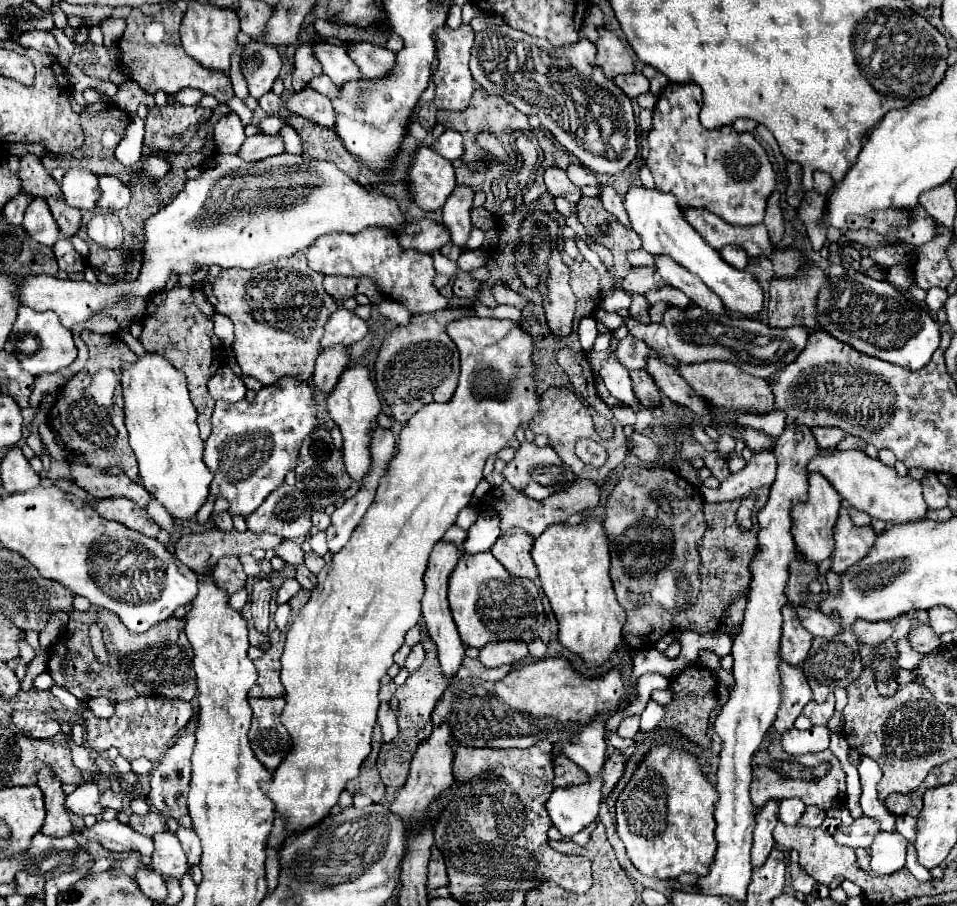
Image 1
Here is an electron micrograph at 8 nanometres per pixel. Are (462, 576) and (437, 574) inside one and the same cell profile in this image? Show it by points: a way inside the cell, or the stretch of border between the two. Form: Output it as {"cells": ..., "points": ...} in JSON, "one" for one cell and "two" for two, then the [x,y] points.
{"cells":"two","points":[[461,555],[454,571],[450,574],[447,597],[454,622],[465,647]]}

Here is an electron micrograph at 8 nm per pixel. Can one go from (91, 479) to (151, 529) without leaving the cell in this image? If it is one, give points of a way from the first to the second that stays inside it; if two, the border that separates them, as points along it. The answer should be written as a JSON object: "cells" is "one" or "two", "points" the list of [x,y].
{"cells":"two","points":[[97,499],[117,497],[129,498],[130,500],[132,500],[132,502],[138,504],[138,506],[141,506],[142,508],[146,509]]}

